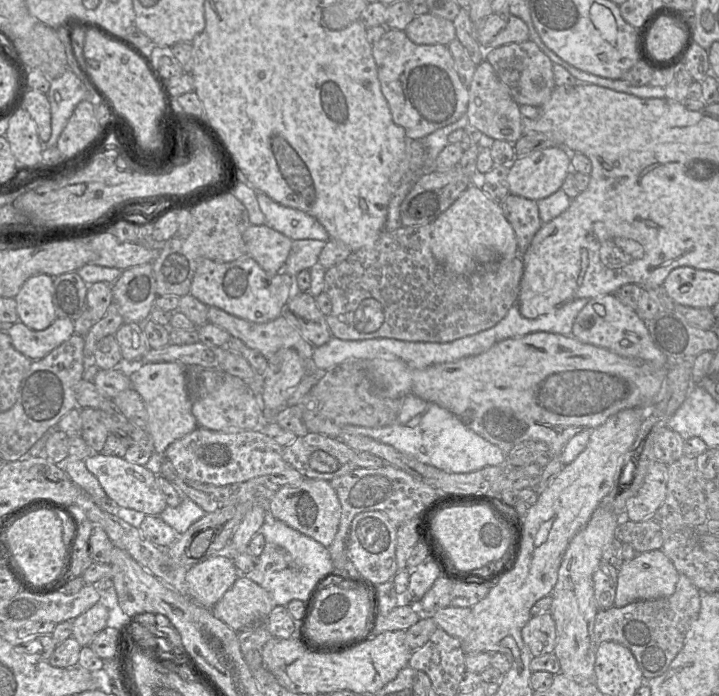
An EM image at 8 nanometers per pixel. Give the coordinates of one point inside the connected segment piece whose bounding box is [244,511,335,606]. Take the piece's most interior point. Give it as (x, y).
(307, 560)

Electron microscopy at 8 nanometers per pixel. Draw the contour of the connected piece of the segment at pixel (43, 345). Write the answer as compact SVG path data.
M58 317L44 330L32 330L17 321L6 326L5 331L10 336L13 347L32 361L48 355L75 332L74 321Z

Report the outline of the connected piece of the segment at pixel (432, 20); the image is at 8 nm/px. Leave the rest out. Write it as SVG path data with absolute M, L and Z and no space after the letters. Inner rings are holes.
M429 12L414 17L404 31L408 38L418 45L447 45L456 38L452 21L432 15Z

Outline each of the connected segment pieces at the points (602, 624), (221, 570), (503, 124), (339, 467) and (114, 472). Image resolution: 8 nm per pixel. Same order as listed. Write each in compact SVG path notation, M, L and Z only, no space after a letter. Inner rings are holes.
M679 574L676 590L669 597L638 600L622 608L613 606L608 610L599 610L594 622L594 646L607 641L617 642L631 651L645 680L661 676L681 651L700 608L699 590L687 576Z
M216 554L188 569L188 596L199 605L212 609L239 576L232 558Z
M483 60L477 65L468 86L467 116L469 129L477 129L494 139L515 144L523 135L519 104L512 98L508 87L498 78L492 65Z
M308 433L283 447L283 459L305 478L331 481L358 468L357 452L337 438Z
M93 453L84 460L87 469L97 478L108 498L118 507L134 509L147 515L160 515L168 506L158 484L158 475L145 466L126 461L117 456Z

